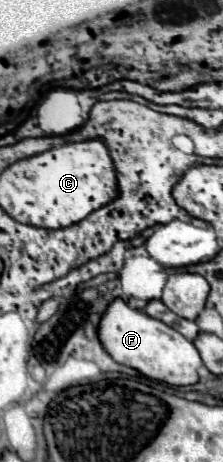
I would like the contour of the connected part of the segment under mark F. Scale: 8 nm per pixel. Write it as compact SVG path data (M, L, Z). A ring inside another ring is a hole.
M114 299L110 303L106 315L102 317L98 335L104 349L114 361L134 367L150 379L164 381L168 385L194 385L198 381L198 369L202 367L202 359L194 343L166 323L152 319L144 311L128 307L122 299Z

